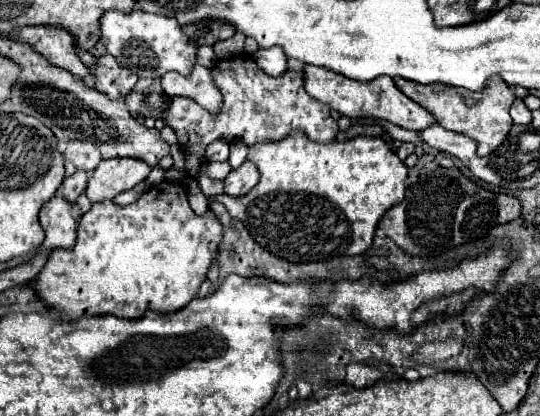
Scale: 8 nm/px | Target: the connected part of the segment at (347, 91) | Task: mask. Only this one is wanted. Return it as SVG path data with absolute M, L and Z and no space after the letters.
M306 64L304 74L306 74L306 78L304 78L306 92L312 98L328 104L332 110L336 110L342 116L380 118L380 120L388 120L400 128L414 130L414 132L424 132L426 128L436 124L436 118L426 108L422 108L420 104L416 104L414 100L404 96L388 76L378 76L378 80L374 80L374 84L358 84L358 80L346 80L346 76L338 76L336 72L330 72L328 68L318 68L312 64Z

